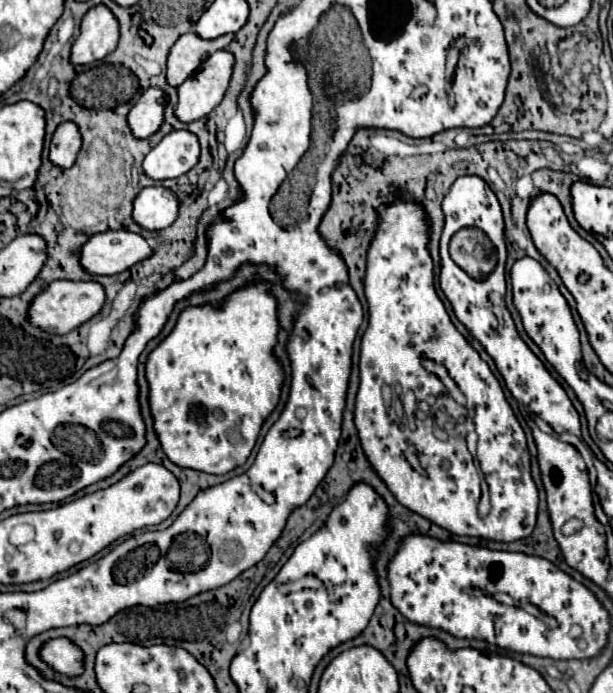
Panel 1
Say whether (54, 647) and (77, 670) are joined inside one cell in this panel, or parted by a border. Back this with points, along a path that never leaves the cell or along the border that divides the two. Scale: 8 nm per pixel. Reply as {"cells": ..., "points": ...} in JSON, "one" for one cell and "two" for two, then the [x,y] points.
{"cells":"one","points":[[68,657]]}

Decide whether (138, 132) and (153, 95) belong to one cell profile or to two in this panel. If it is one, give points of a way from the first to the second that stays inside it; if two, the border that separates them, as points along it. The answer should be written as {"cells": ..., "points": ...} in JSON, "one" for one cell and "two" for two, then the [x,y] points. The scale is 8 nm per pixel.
{"cells":"one","points":[[149,114]]}

